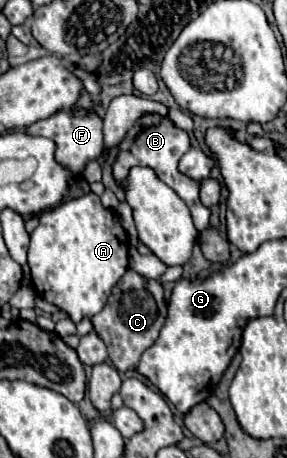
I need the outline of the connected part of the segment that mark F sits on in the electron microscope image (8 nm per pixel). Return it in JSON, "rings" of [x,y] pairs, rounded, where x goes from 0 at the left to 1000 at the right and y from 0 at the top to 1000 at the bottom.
{"rings":[[[202,242],[167,260],[125,264],[91,282],[105,295],[146,295],[195,308],[195,347],[230,356],[258,382],[279,382],[293,373],[293,360],[307,347],[328,347],[355,334],[362,308],[355,308],[355,260],[334,247],[314,242]]]}

